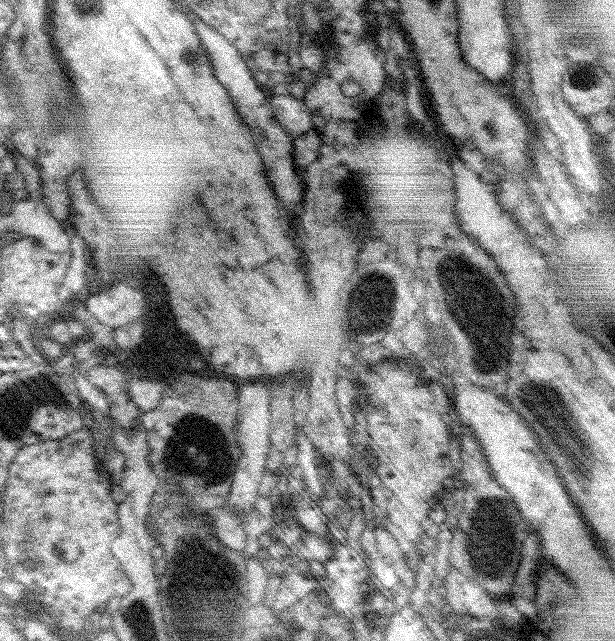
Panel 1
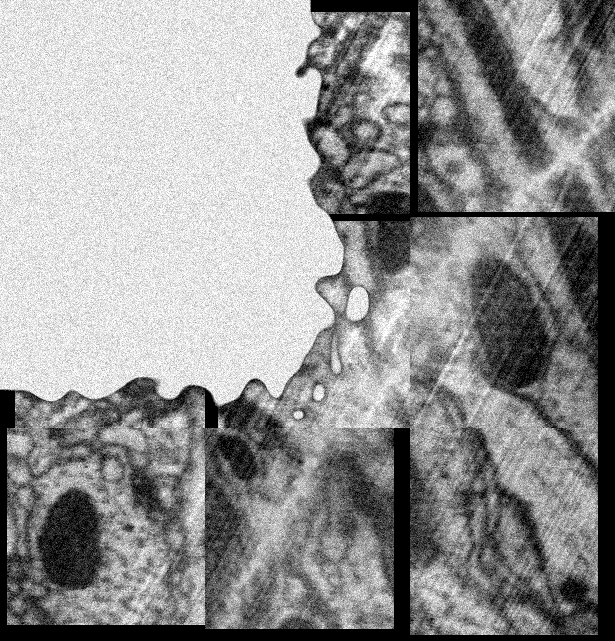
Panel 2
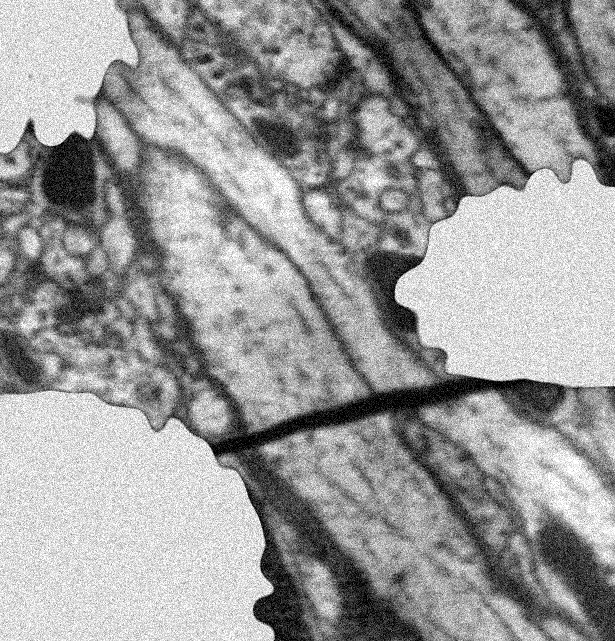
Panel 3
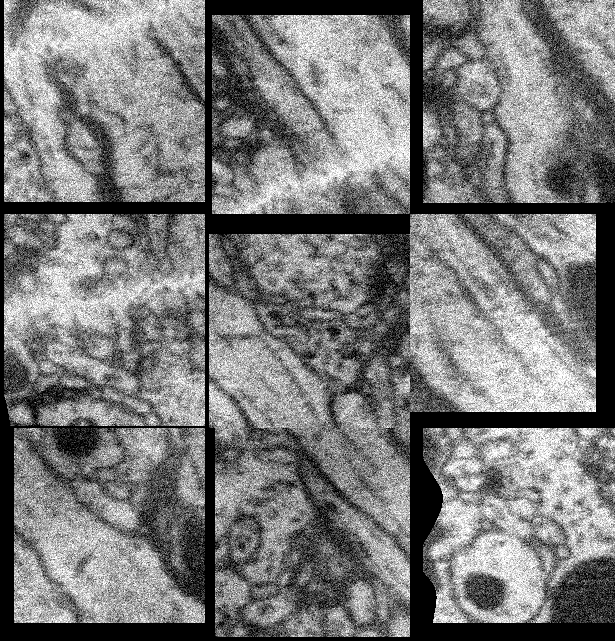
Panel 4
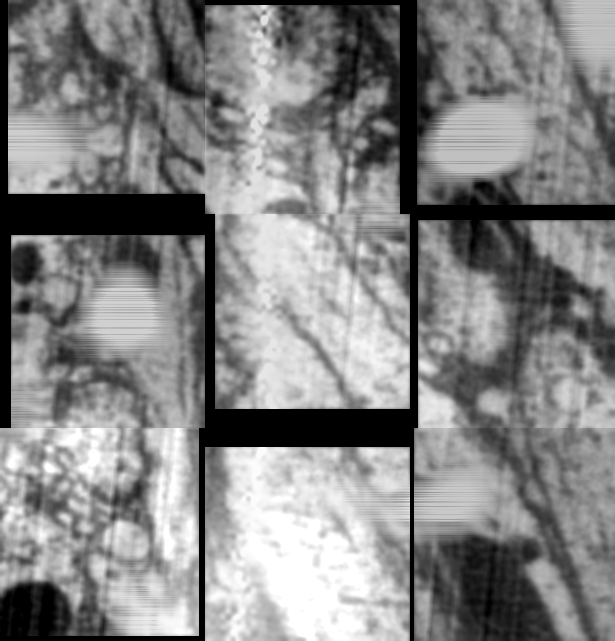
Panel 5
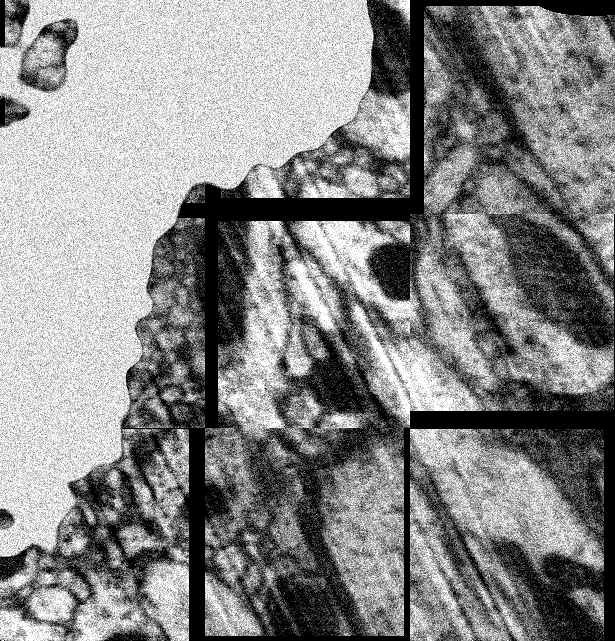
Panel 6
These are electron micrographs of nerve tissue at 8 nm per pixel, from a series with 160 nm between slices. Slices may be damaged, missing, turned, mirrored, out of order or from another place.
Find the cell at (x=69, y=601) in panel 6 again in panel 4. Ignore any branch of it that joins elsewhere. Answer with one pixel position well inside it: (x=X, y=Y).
(x=498, y=580)

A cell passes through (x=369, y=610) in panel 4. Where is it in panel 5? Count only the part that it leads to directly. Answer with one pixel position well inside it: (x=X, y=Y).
(x=108, y=142)

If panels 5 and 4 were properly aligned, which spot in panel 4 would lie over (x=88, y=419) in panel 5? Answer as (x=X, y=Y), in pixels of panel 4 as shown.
(x=183, y=389)

